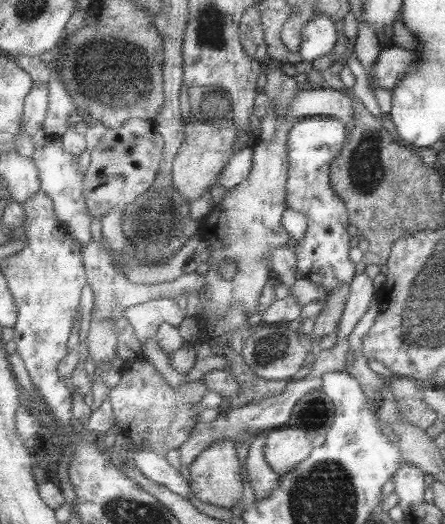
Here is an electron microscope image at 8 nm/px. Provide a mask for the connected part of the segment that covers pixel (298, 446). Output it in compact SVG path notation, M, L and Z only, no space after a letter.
M281 429L268 433L265 457L280 476L295 469L315 450L310 433L303 429Z

